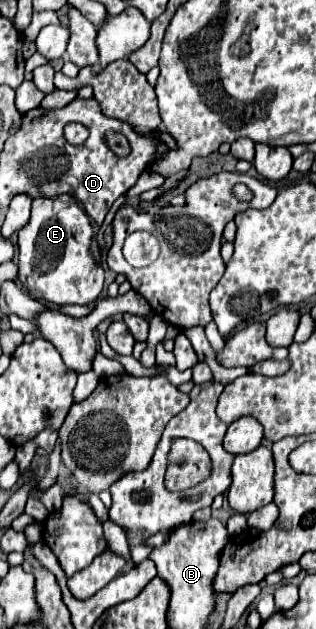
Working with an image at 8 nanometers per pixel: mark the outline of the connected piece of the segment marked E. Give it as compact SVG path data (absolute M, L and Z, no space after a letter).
M60 194L56 198L34 198L30 222L18 232L18 246L20 246L18 276L24 284L24 290L30 296L46 298L56 304L82 306L82 304L90 304L92 300L96 300L104 288L104 270L90 252L92 236L94 236L92 222L88 214L84 212L84 208L78 206L78 200L72 194Z

